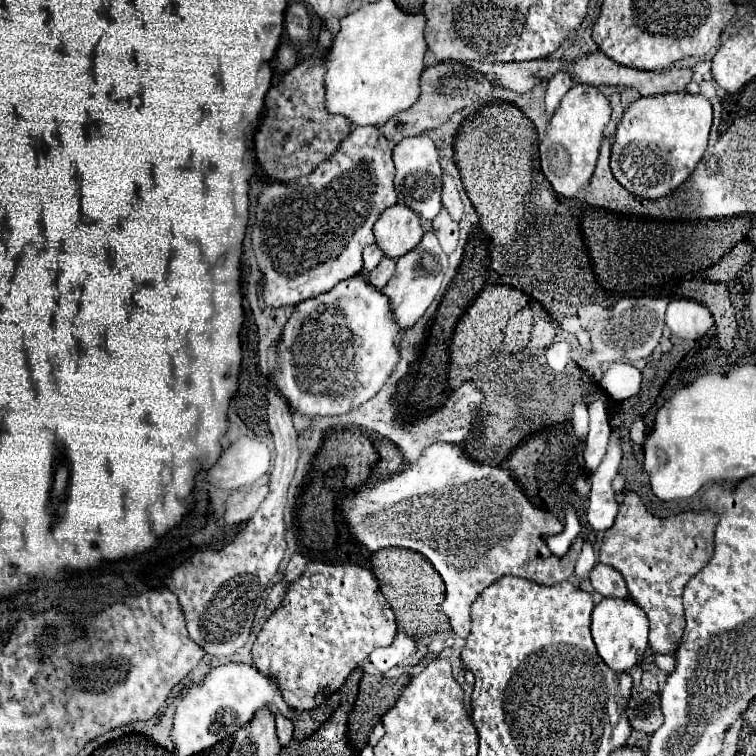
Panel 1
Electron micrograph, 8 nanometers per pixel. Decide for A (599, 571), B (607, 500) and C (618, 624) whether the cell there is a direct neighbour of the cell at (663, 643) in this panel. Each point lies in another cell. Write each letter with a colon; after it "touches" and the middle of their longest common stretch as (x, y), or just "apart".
A: touches (619, 572)
B: touches (614, 521)
C: touches (645, 615)

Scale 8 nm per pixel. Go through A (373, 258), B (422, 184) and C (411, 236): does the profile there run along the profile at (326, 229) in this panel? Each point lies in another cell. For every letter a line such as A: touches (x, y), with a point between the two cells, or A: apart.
A: touches (362, 253)
B: touches (394, 173)
C: touches (378, 218)

